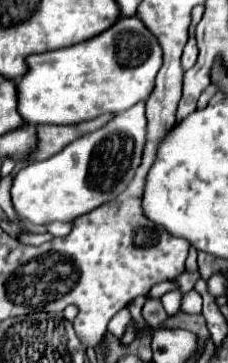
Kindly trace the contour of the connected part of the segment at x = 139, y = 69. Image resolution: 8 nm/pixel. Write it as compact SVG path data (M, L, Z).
M122 16L108 30L94 38L78 42L68 48L34 54L26 58L26 74L16 82L18 90L18 114L28 124L76 124L92 120L106 112L124 112L140 100L146 100L154 88L154 78L162 66L162 50L156 38L142 24L138 16Z

